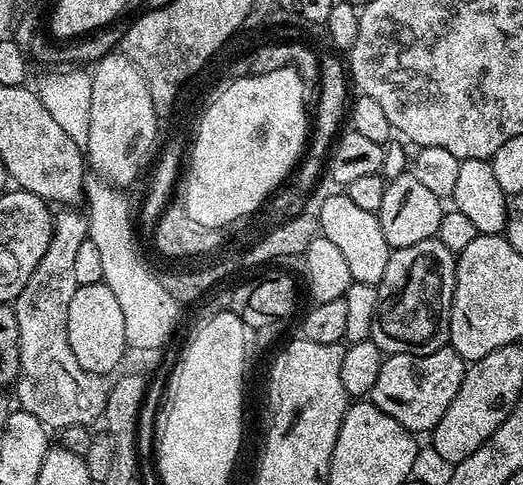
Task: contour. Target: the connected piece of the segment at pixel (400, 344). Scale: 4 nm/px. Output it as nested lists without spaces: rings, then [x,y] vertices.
[[[435,238],[423,240],[414,246],[393,248],[386,262],[386,274],[382,274],[376,293],[378,306],[376,320],[372,324],[372,339],[386,354],[418,354],[425,356],[448,344],[450,310],[456,285],[456,256]]]

